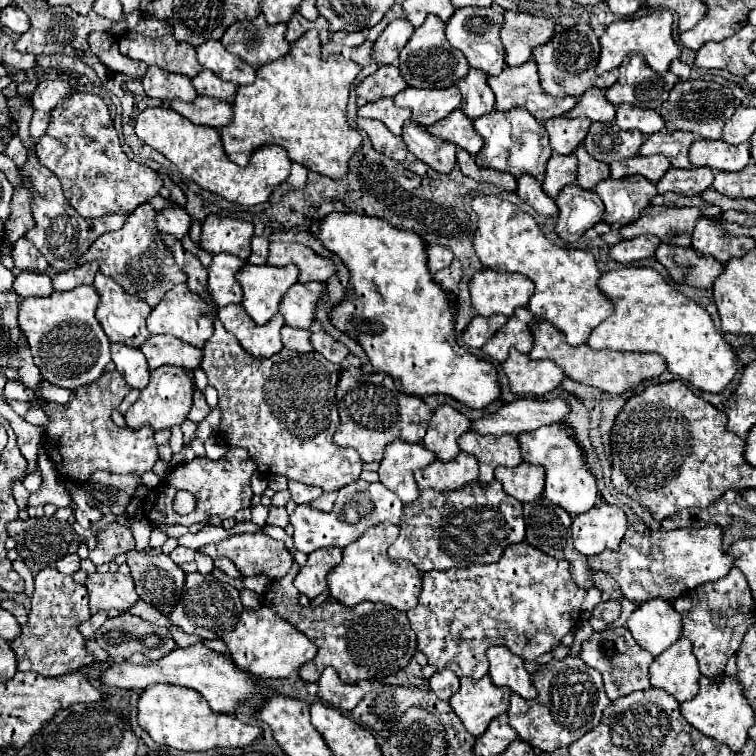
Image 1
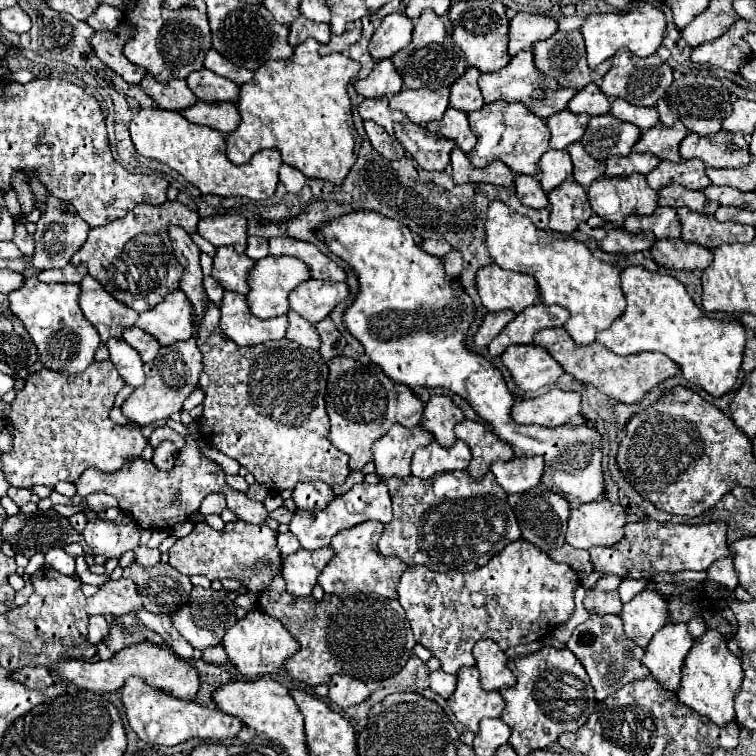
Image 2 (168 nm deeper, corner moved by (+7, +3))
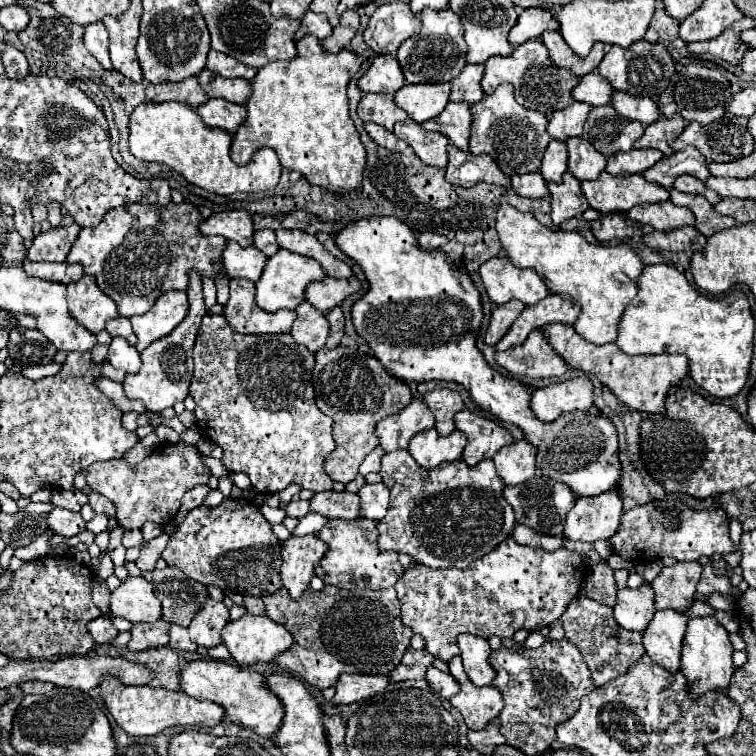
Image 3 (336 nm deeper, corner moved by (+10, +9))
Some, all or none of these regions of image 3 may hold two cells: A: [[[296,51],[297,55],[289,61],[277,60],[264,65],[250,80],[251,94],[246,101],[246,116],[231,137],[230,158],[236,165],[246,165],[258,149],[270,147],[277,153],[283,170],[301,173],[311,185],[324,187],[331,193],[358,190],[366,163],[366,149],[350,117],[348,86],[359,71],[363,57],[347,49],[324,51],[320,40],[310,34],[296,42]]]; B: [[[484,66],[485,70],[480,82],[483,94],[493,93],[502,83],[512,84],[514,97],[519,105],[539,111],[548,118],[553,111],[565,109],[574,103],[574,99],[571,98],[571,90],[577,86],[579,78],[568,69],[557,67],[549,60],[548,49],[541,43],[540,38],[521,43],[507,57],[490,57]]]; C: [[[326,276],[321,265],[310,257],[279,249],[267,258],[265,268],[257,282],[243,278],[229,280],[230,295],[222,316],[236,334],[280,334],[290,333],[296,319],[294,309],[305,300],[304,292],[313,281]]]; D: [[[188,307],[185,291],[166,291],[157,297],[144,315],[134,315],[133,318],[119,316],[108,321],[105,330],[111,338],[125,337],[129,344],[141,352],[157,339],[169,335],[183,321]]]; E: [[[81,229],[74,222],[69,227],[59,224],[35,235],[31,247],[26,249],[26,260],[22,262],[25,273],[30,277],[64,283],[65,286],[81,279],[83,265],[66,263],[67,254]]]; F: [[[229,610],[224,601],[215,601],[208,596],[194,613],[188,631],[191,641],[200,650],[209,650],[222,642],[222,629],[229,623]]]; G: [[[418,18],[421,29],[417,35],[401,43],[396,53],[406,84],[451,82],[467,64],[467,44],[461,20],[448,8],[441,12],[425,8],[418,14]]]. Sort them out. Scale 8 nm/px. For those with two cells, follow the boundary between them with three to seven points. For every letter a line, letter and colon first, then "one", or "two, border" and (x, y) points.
A: one
B: one
C: two, border (255, 282), (254, 298), (261, 308), (268, 312), (283, 308), (293, 310)
D: two, border (130, 318), (131, 328), (136, 337), (136, 346)
E: two, border (26, 260), (46, 261), (65, 261)
F: one
G: one

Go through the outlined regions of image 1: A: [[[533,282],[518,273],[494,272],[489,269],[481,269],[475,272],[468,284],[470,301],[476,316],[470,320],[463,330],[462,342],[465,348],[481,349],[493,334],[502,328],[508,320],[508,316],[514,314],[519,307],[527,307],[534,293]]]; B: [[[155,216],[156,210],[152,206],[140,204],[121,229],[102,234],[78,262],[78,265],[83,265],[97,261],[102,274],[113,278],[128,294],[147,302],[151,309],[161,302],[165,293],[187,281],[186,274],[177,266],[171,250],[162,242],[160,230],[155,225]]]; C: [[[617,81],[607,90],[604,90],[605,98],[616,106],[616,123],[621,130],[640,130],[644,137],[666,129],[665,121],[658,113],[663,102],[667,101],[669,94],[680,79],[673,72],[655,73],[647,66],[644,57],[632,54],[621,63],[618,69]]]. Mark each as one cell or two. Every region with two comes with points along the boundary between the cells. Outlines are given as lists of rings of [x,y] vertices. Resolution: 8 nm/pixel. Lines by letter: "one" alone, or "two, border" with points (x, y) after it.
A: two, border (476, 315), (488, 316), (502, 313), (507, 316)
B: one
C: two, border (616, 107), (620, 103), (626, 102), (637, 107), (654, 108), (656, 110)

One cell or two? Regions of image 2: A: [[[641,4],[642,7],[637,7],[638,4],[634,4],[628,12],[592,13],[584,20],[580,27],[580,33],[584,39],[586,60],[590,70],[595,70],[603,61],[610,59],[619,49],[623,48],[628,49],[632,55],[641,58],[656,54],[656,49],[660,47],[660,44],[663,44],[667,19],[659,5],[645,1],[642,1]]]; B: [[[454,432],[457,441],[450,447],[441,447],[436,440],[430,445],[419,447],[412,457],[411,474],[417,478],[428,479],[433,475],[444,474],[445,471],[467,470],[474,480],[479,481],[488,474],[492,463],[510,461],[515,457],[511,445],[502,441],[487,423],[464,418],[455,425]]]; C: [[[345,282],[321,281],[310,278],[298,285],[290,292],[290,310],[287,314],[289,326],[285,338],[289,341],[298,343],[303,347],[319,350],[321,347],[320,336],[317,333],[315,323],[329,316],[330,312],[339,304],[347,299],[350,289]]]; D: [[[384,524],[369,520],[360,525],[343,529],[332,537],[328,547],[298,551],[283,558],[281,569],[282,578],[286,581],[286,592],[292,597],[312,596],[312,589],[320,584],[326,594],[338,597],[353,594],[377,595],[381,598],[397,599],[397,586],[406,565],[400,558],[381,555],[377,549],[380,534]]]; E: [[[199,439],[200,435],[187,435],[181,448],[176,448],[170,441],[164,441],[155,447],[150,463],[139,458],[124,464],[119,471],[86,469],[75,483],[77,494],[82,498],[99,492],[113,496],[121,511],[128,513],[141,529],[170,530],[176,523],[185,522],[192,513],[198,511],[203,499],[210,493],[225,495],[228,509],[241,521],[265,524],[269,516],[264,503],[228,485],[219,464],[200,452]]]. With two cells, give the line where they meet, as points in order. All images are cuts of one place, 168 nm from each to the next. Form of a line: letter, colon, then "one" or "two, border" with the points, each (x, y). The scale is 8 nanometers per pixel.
A: one
B: two, border (457, 440), (461, 440), (469, 448), (471, 458), (467, 464), (467, 469)
C: two, border (290, 310), (295, 310), (314, 323)
D: two, border (328, 546), (333, 551), (333, 555), (317, 576), (317, 582)
E: two, border (179, 448), (172, 465), (168, 469), (158, 469), (150, 462)

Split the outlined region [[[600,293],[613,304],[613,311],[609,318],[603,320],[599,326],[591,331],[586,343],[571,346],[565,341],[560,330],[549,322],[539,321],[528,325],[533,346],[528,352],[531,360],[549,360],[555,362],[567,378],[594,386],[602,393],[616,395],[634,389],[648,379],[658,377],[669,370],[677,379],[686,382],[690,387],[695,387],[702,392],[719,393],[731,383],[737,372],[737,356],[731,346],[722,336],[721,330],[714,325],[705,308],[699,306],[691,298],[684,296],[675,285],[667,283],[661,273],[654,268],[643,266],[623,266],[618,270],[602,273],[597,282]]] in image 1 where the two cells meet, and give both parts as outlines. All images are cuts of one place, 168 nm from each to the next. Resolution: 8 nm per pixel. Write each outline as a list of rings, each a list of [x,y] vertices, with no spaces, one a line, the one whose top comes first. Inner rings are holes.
[[[623,266],[602,273],[597,286],[613,304],[613,311],[591,331],[587,346],[594,350],[657,353],[663,356],[666,370],[702,392],[723,392],[731,383],[738,361],[721,330],[705,308],[667,283],[661,273],[650,267]]]
[[[539,321],[529,324],[528,327],[533,338],[533,346],[528,352],[531,360],[555,362],[559,368],[562,368],[567,378],[580,382],[580,384],[586,384],[586,386],[594,386],[602,393],[621,395],[648,379],[658,377],[667,368],[663,356],[657,353],[621,352],[611,349],[594,350],[587,346],[587,343],[571,346],[565,341],[561,331],[549,322]]]

